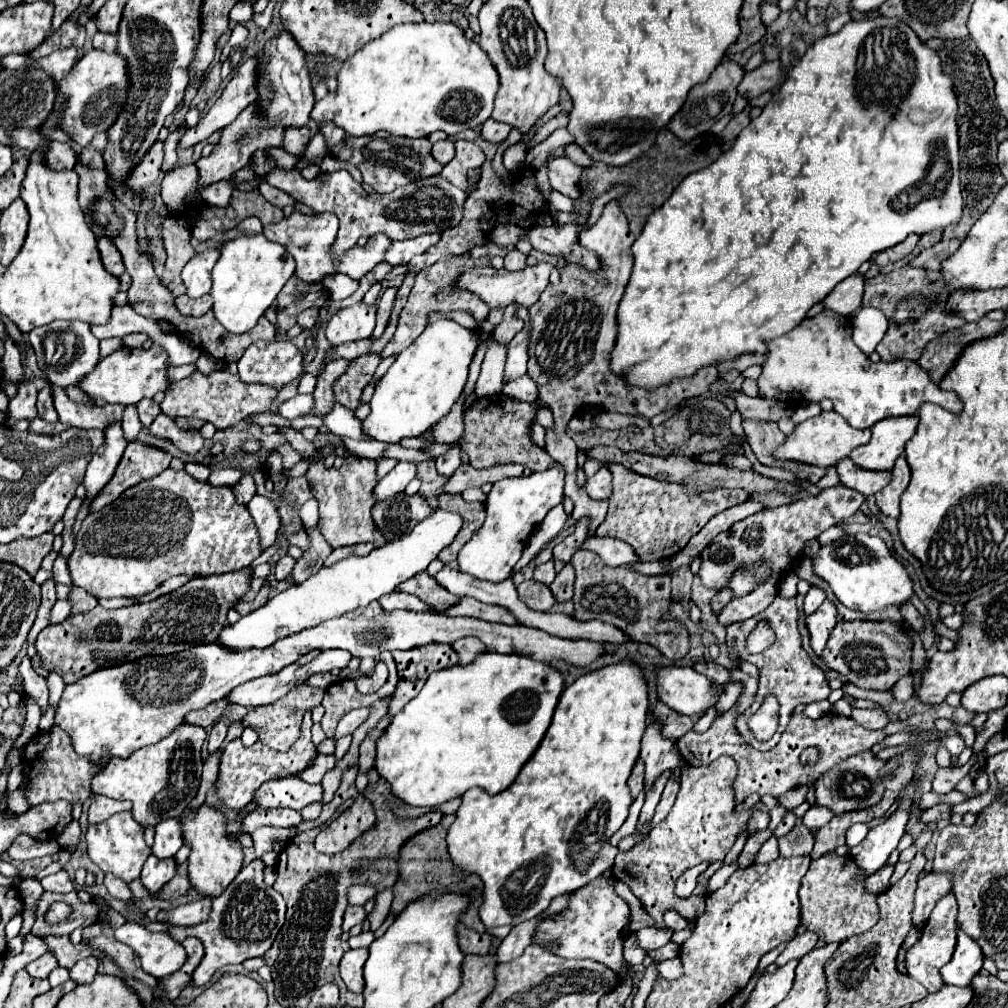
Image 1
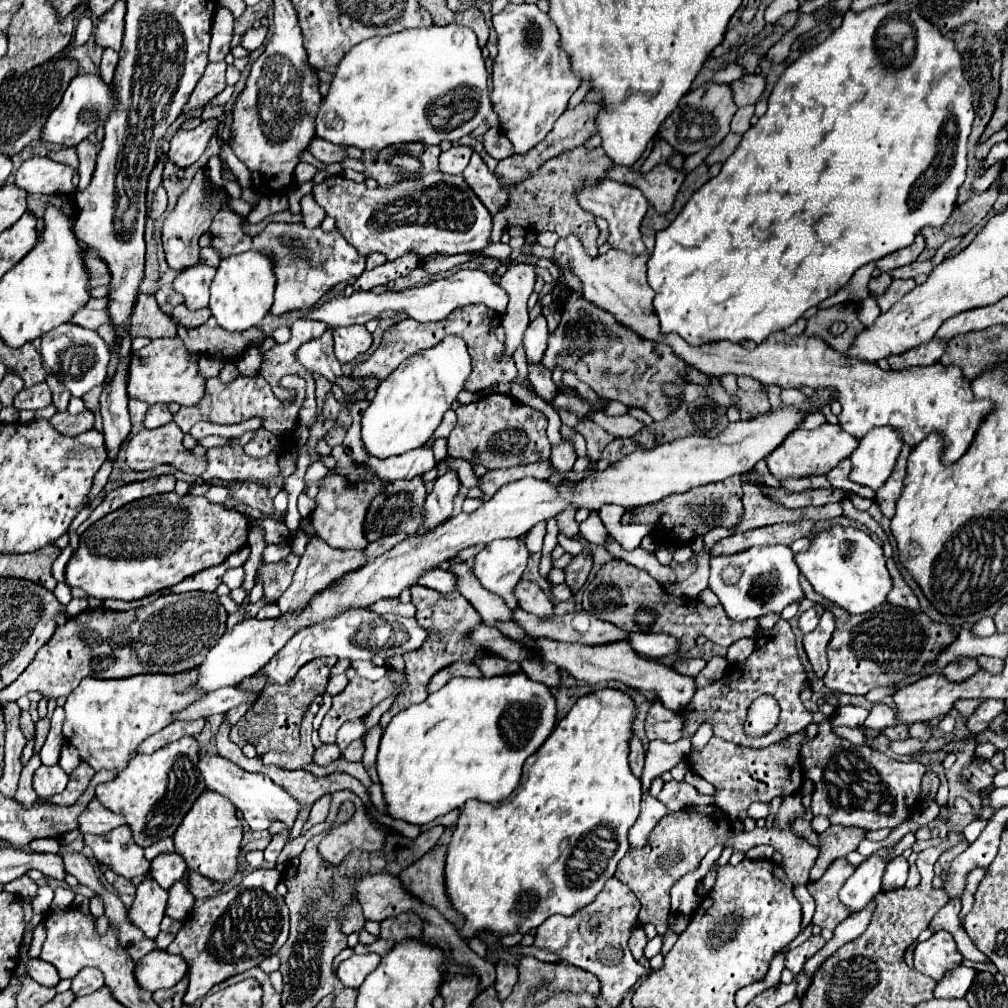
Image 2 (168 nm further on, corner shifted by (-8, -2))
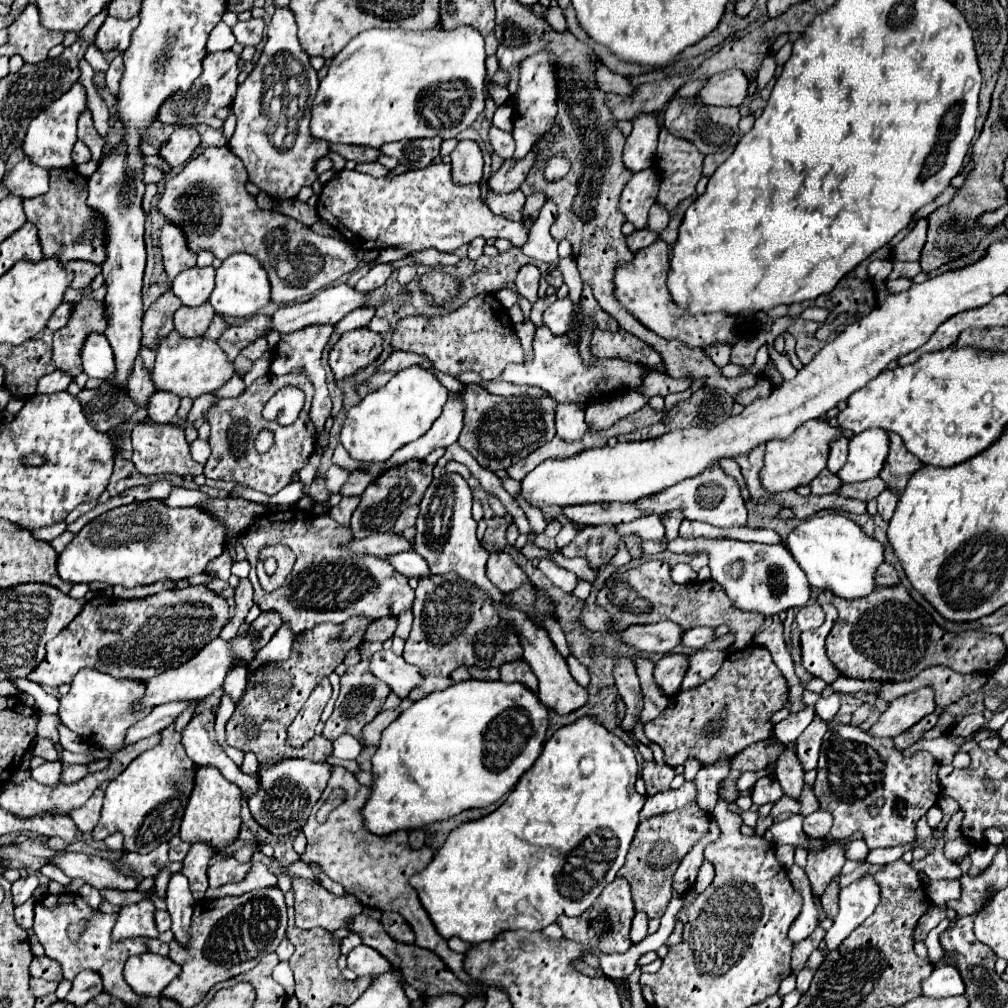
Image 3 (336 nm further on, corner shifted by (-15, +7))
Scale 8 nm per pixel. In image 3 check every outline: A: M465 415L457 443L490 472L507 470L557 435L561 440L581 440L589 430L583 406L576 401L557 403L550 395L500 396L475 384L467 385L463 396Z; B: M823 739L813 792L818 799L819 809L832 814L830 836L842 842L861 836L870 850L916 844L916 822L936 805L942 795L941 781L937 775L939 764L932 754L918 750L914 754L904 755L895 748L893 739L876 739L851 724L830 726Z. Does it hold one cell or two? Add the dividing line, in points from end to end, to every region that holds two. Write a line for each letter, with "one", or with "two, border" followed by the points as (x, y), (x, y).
A: two, border (557, 403), (554, 413), (554, 430), (556, 434)
B: one

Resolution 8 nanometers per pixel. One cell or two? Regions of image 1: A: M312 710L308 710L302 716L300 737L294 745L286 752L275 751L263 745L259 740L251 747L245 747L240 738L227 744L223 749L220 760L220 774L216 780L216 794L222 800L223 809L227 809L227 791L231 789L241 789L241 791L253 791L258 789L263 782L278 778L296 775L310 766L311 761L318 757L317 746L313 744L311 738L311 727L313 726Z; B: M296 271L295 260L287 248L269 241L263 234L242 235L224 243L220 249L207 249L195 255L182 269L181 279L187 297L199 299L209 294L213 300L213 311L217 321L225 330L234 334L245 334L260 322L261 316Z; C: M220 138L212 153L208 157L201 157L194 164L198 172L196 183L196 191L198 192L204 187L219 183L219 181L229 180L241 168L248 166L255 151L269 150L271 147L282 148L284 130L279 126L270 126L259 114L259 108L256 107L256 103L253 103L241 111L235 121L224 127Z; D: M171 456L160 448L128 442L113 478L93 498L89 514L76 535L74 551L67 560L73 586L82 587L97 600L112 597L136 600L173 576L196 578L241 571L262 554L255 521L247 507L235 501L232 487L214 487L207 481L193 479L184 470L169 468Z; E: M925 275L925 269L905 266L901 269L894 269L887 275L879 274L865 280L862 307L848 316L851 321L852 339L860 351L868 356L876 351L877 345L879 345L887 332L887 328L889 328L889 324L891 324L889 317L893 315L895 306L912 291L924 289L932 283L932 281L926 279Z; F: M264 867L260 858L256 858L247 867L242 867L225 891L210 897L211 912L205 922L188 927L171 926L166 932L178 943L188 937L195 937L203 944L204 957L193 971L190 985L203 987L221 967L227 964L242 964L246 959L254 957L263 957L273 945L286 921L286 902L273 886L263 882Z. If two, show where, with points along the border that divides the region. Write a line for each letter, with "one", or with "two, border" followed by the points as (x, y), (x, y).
A: one
B: two, border (220, 249), (218, 258), (212, 266), (210, 274), (211, 286), (208, 293)
C: one
D: two, border (168, 468), (153, 478), (127, 488), (115, 500), (89, 513)
E: two, border (862, 306), (876, 307), (888, 317)
F: one

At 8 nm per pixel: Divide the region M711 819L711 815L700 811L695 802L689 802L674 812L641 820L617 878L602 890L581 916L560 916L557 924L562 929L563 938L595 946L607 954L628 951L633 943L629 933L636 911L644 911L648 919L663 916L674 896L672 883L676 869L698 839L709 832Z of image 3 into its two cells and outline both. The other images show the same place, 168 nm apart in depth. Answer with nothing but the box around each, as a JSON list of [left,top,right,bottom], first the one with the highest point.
[[617,802,711,919],[557,877,636,954]]

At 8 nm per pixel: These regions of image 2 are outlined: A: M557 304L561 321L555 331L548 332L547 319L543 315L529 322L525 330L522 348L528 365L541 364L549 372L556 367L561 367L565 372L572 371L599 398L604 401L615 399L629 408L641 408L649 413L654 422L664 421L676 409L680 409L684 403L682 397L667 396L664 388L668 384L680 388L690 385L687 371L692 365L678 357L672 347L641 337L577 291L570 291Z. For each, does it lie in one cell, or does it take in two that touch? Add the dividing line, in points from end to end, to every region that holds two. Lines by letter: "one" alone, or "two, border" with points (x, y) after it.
A: two, border (548, 332), (545, 350), (539, 361), (540, 363)

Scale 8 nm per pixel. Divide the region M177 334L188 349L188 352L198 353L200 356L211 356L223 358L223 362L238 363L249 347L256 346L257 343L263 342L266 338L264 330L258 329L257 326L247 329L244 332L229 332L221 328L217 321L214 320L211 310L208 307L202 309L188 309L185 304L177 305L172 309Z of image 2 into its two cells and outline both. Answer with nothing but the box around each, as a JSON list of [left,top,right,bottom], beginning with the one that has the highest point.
[[172,304,212,328],[176,316,266,363]]

